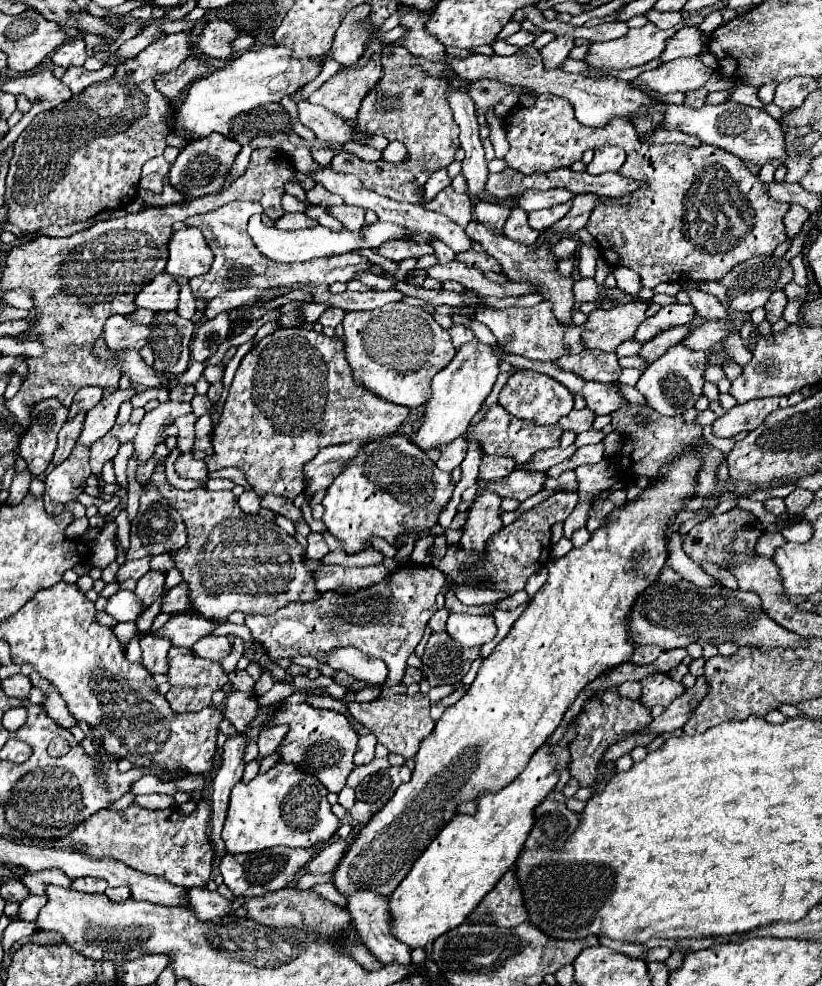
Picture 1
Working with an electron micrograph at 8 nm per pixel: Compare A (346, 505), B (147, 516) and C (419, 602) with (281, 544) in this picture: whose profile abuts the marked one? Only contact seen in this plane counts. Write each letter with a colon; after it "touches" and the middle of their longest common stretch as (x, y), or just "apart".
A: apart
B: touches (176, 510)
C: touches (284, 606)

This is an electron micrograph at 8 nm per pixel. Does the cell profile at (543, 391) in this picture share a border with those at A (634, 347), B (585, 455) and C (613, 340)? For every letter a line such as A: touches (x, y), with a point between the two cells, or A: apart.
A: apart
B: apart
C: apart

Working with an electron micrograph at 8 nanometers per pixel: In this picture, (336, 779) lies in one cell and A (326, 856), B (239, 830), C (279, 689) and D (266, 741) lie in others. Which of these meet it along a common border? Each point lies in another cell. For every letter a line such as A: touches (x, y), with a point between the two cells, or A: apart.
A: apart
B: touches (306, 772)
C: touches (276, 702)
D: touches (282, 737)

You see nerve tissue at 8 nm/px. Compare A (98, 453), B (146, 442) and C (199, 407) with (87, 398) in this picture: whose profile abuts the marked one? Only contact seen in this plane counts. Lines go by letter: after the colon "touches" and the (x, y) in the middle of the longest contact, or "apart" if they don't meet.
A: apart
B: apart
C: apart

